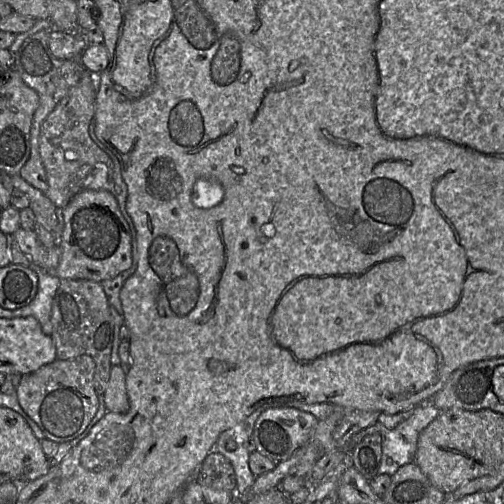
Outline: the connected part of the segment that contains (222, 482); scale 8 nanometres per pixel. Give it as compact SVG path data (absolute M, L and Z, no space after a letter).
M210 451L201 463L196 481L203 486L232 493L235 493L237 485L233 466L217 451Z

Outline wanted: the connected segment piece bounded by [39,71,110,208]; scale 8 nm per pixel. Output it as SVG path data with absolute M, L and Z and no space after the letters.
M84 71L79 82L41 125L39 150L48 181L45 195L58 208L63 208L75 194L84 190L84 181L96 164L110 165L108 154L93 142L89 134L89 125L94 121L96 91L97 76Z

